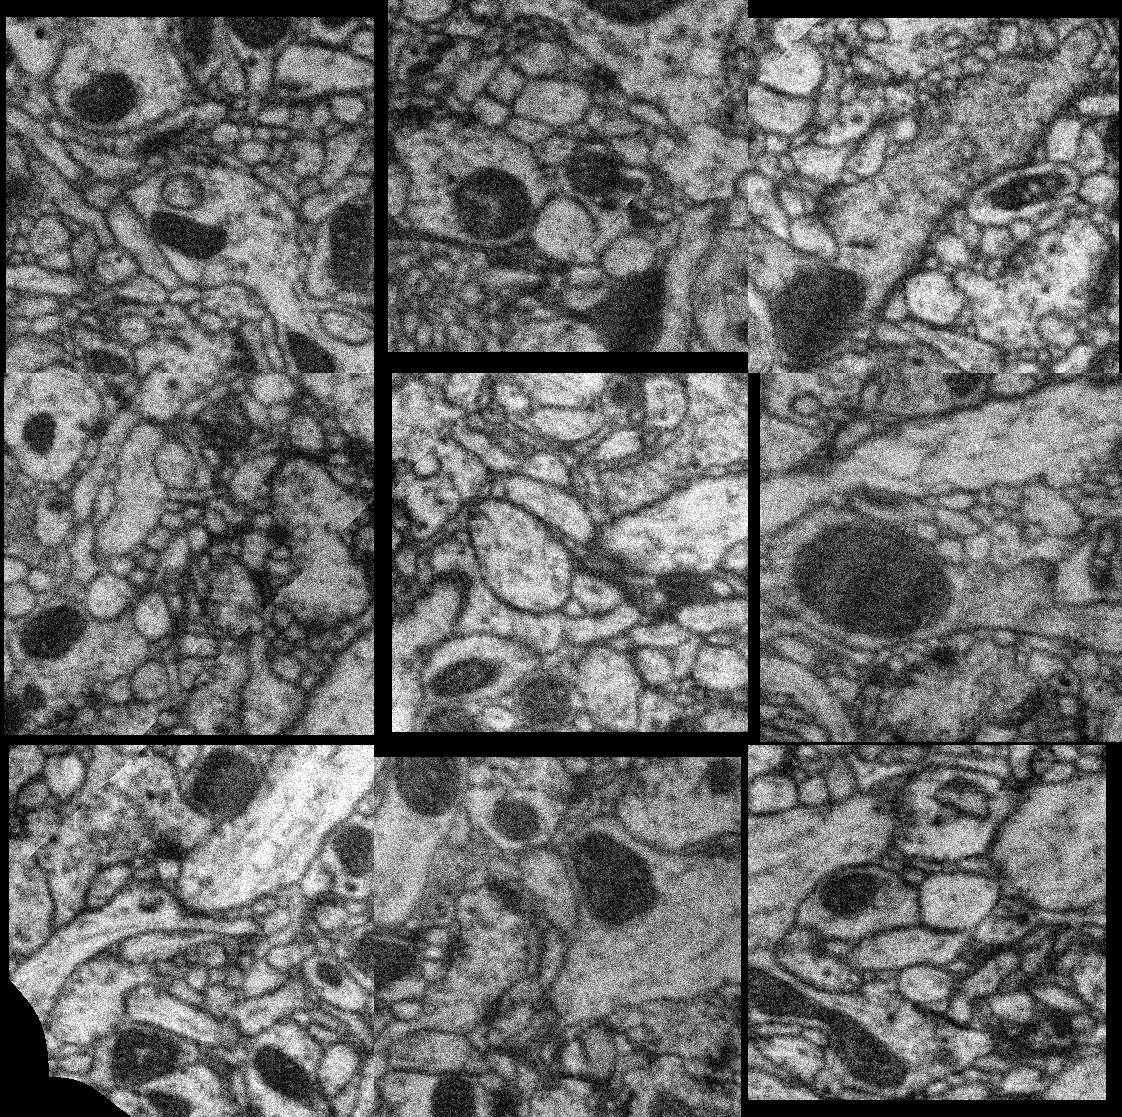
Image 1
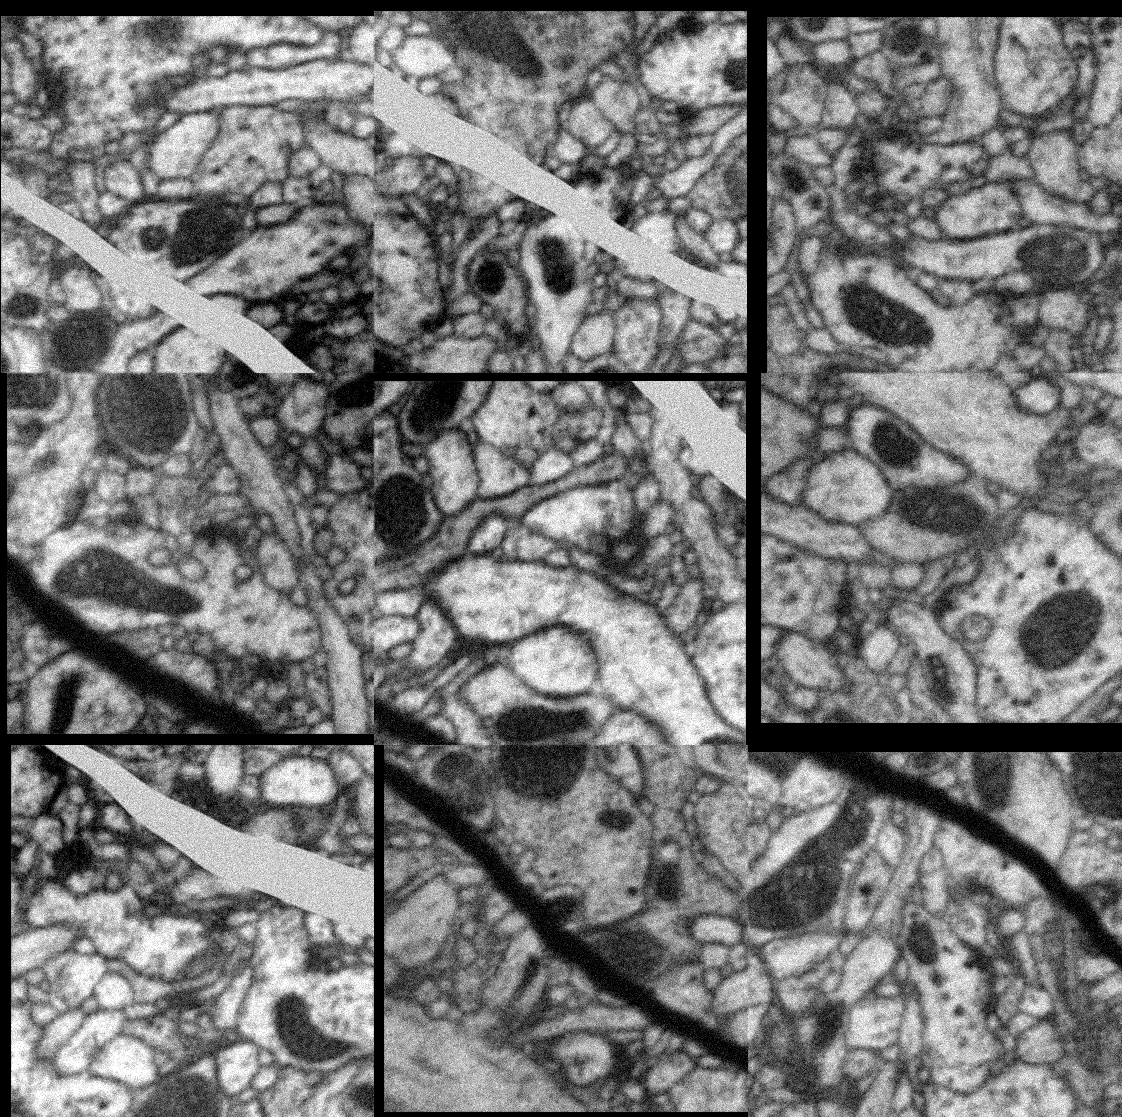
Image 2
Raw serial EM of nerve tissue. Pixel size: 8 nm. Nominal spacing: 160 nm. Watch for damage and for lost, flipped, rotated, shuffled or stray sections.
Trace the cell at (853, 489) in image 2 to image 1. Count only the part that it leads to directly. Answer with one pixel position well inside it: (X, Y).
(958, 901)

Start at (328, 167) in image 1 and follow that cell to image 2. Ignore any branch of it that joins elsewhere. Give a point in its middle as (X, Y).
(804, 96)

